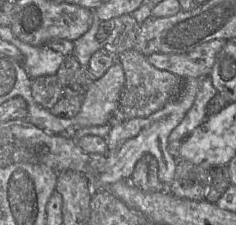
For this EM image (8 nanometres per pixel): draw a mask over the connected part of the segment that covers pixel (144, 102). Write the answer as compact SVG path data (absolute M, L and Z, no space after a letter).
M135 49L119 54L117 62L123 68L125 82L119 97L119 108L125 120L146 118L176 99L183 89L183 79L175 74L152 66L147 57Z

